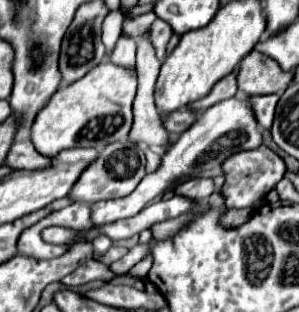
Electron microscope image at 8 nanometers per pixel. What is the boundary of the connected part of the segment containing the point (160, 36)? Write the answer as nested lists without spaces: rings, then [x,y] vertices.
[[[154,20],[154,24],[150,26],[150,40],[156,48],[156,56],[160,62],[166,60],[166,44],[172,38],[172,34],[172,28],[164,20]]]

